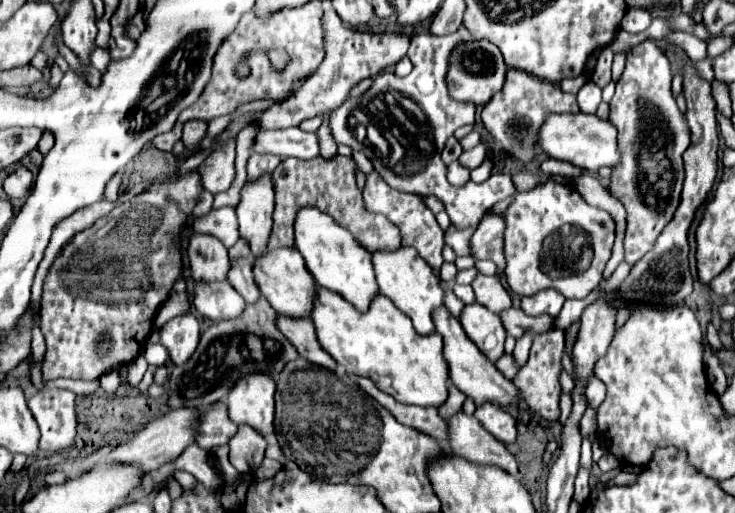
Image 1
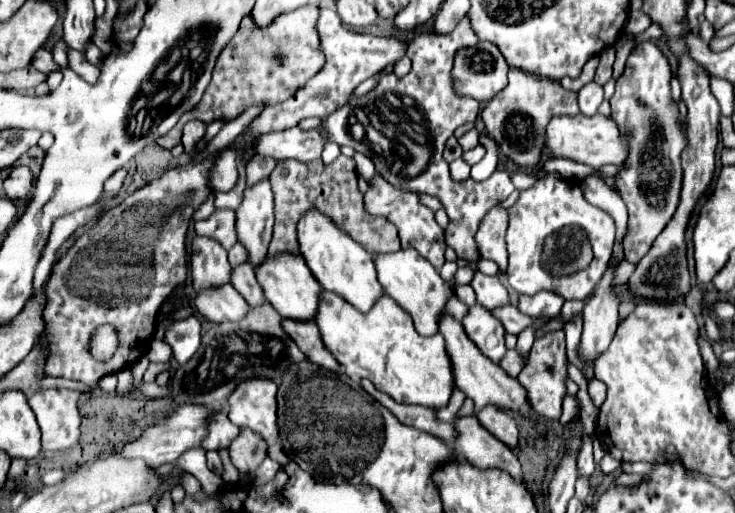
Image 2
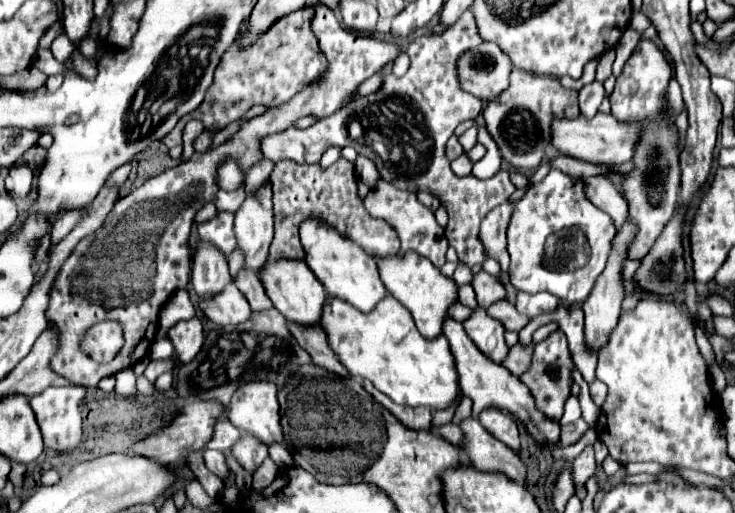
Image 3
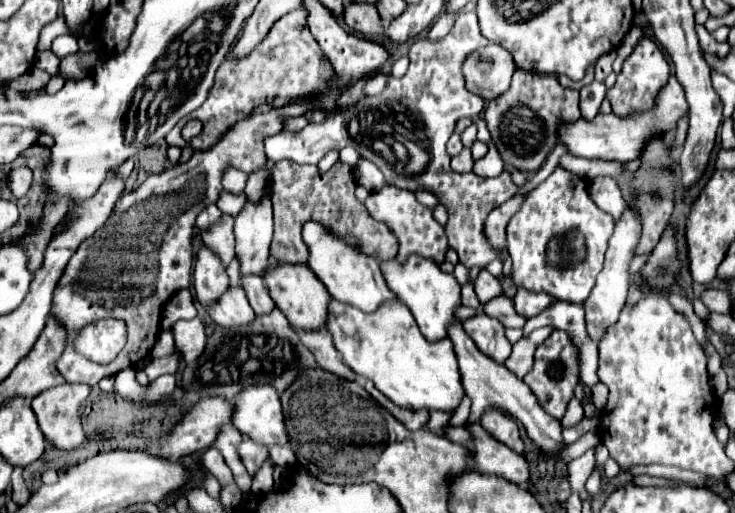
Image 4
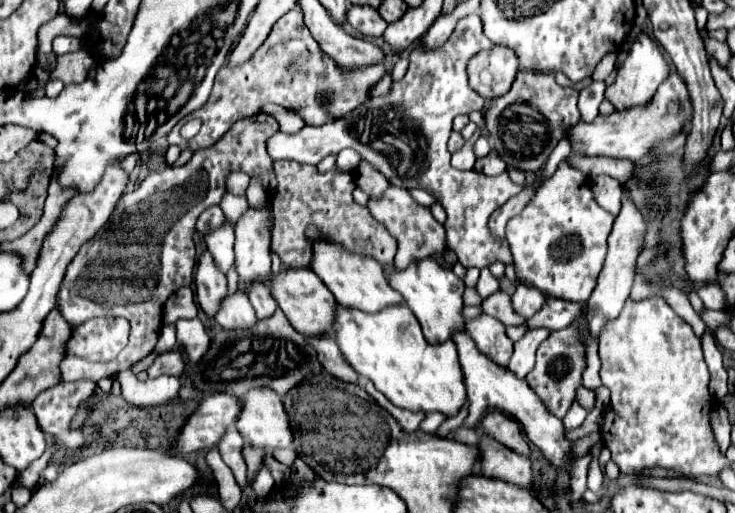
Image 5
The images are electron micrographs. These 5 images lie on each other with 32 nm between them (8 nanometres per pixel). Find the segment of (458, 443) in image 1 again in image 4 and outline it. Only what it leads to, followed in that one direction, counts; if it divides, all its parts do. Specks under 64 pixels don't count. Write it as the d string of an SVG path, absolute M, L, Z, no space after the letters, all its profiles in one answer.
M480 424L466 426L474 434L474 446L470 448L474 468L480 474L496 474L508 482L516 484L528 484L530 480L530 468L528 460L522 454L516 454L508 450L498 440L492 440L488 432Z

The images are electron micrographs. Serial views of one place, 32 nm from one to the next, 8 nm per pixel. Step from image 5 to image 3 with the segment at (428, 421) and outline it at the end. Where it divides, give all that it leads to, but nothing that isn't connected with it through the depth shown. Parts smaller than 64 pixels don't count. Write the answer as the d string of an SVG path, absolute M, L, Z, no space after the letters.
M446 408L446 410L434 410L432 412L432 426L438 428L440 424L448 424L452 422L452 416L454 416L454 408Z

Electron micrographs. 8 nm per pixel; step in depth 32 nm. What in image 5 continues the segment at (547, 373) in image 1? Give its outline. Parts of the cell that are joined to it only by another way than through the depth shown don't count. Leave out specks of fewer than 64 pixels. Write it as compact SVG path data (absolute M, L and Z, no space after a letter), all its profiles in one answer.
M578 326L550 332L550 336L540 344L540 348L536 352L534 370L526 376L528 386L542 398L546 408L556 418L566 416L566 412L570 410L570 406L576 398L576 390L582 384L582 372L586 368L586 344L584 344L584 340L580 340L580 336L582 336L582 332Z

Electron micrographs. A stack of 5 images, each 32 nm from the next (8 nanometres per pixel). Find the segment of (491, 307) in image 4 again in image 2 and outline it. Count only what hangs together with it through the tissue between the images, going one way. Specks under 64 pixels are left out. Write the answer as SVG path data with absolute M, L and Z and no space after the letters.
M506 304L504 308L494 308L490 312L502 322L502 326L506 328L506 332L510 332L510 334L520 334L532 322L538 322L538 326L542 326L548 320L548 318L530 318L530 316L524 316L518 308L514 308L510 304Z

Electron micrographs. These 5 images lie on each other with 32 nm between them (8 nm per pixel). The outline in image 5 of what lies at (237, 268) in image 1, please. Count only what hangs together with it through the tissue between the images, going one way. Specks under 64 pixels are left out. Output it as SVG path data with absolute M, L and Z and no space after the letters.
M254 284L248 292L248 298L250 298L250 304L254 306L256 310L256 316L258 320L264 320L268 316L272 316L276 310L278 310L278 302L274 300L272 296L272 290L270 290L270 284Z

